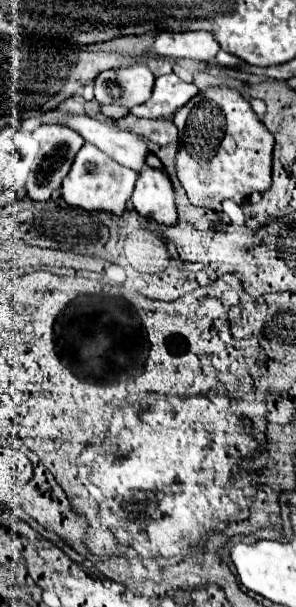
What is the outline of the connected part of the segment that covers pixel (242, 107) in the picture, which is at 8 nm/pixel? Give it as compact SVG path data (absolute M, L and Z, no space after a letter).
M206 88L174 114L174 124L178 126L180 148L186 152L176 158L178 178L194 206L220 212L226 198L240 204L254 190L270 188L274 138L236 88Z

